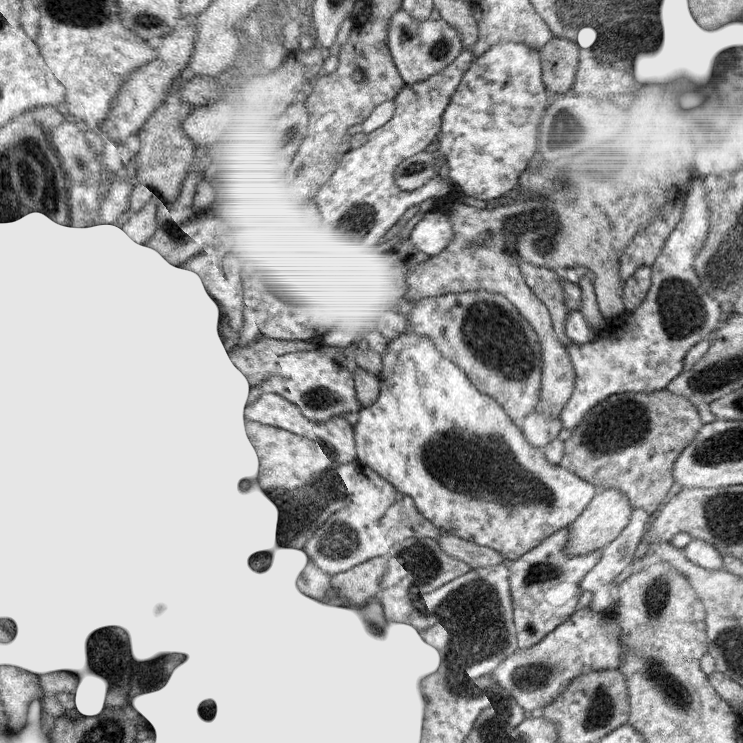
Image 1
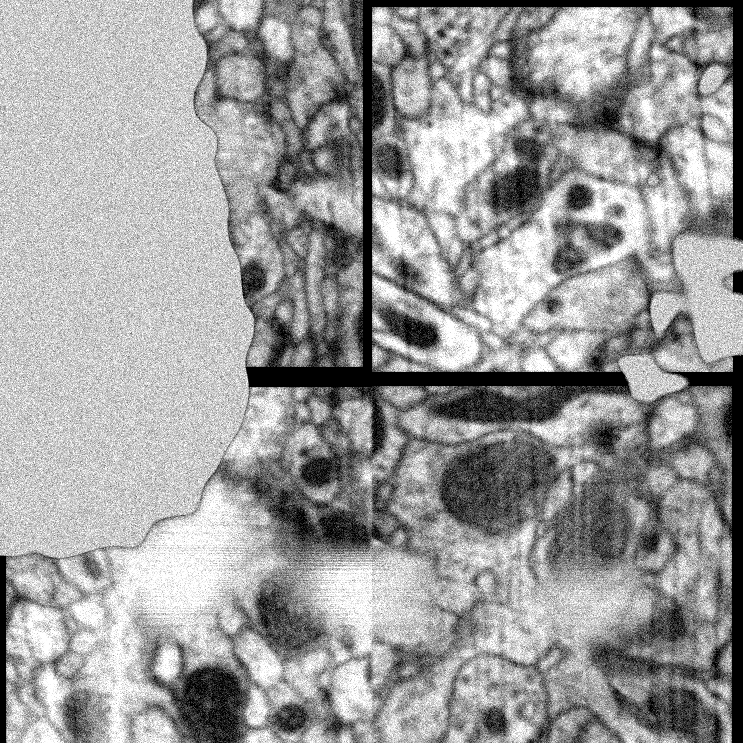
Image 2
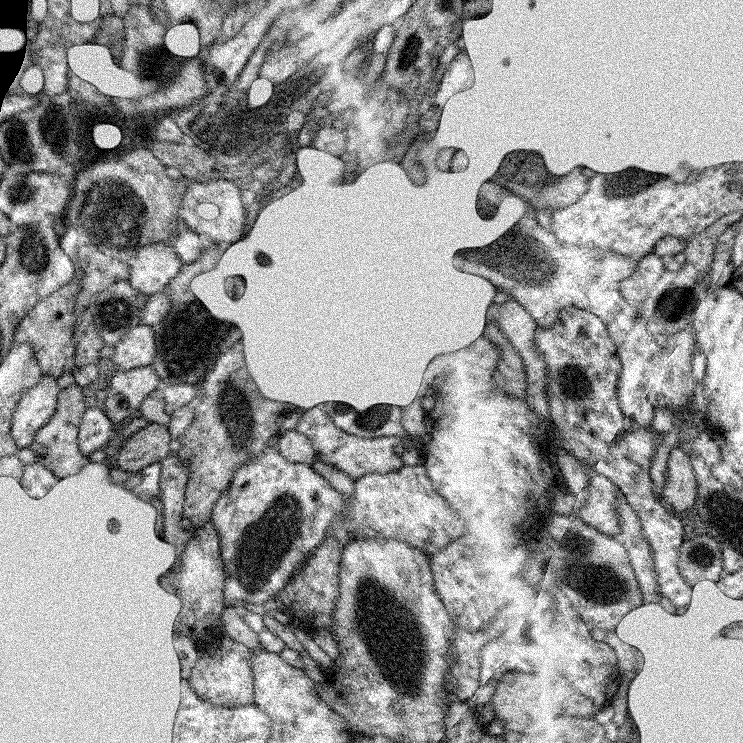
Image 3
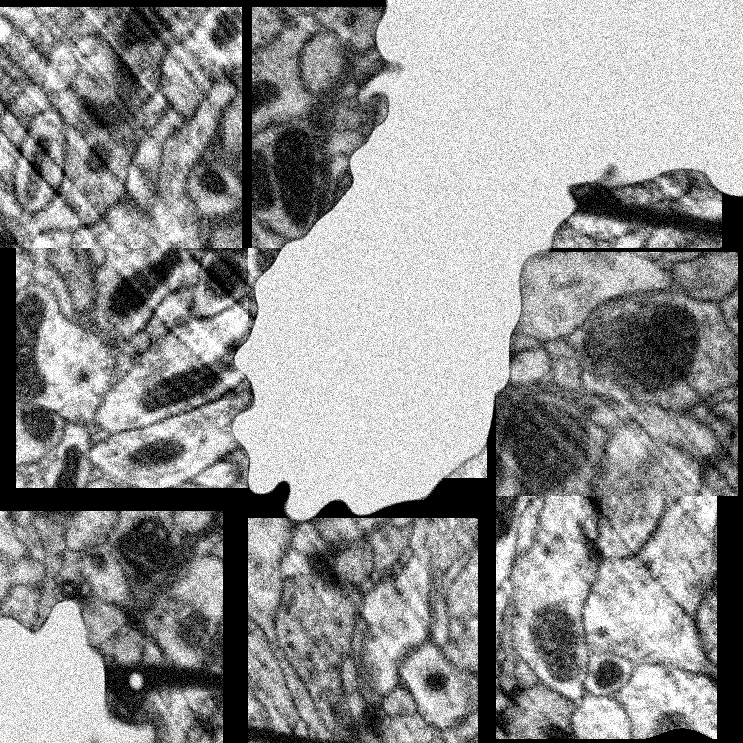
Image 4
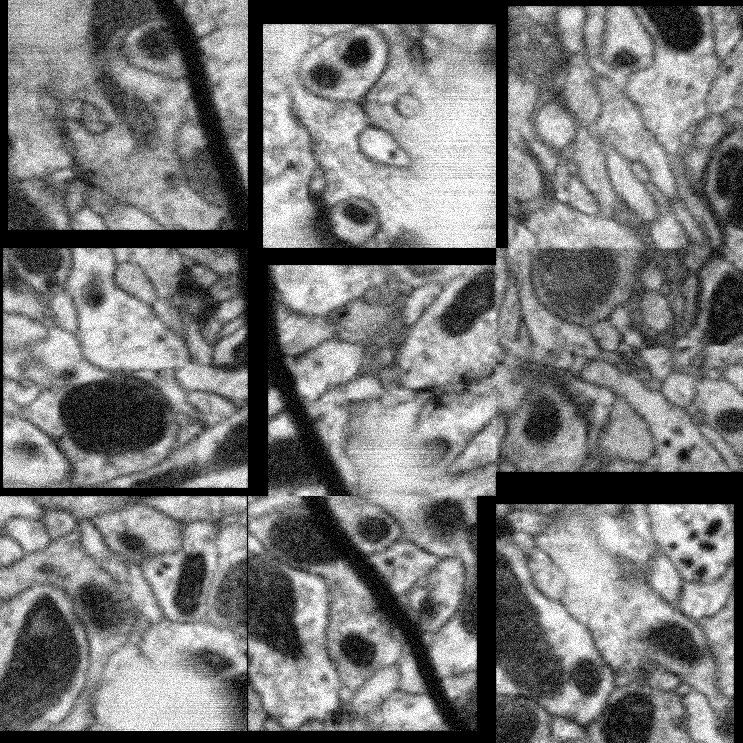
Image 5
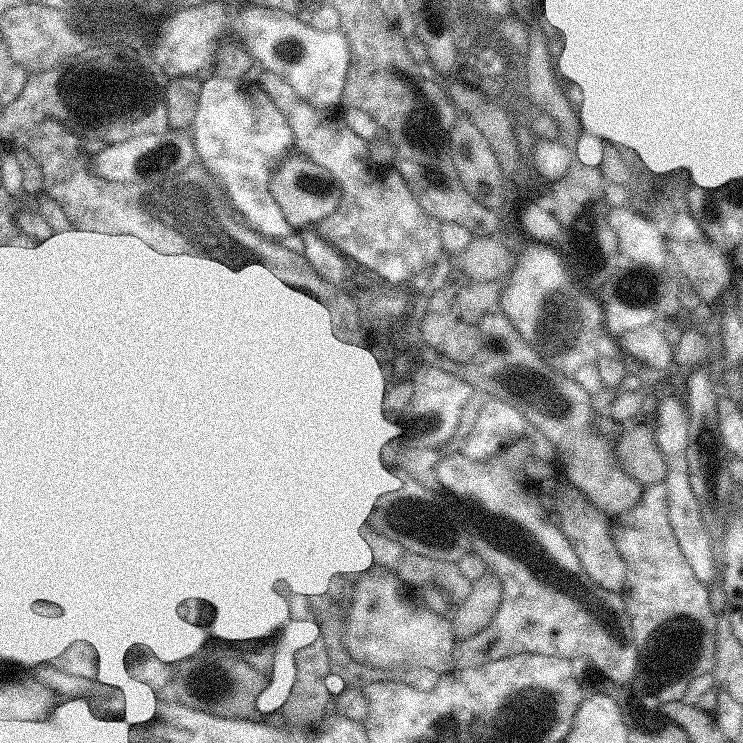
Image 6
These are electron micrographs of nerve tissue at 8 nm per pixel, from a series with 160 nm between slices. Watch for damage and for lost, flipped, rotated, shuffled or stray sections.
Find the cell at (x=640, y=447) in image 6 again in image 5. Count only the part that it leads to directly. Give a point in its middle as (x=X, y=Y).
(x=624, y=437)

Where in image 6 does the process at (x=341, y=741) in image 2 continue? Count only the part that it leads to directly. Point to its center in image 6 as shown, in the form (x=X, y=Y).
(x=734, y=436)

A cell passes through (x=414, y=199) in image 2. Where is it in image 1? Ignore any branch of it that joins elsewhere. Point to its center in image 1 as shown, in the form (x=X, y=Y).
(x=545, y=587)

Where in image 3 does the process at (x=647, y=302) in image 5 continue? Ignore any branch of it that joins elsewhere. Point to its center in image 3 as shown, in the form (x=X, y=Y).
(x=137, y=349)

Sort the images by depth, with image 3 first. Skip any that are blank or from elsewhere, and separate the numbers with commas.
3, 2, 4, 6, 1, 5

